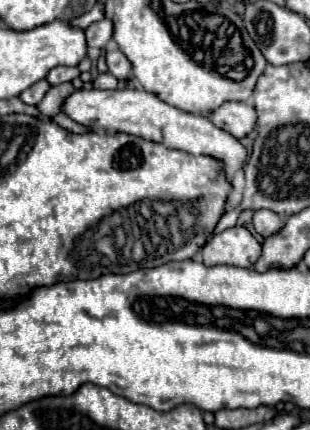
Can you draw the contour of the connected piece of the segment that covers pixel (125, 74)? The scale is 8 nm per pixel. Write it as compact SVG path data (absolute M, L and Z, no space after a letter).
M107 52L107 66L109 72L117 78L117 80L131 80L131 62L123 52Z

